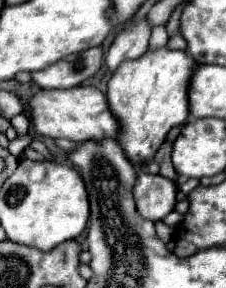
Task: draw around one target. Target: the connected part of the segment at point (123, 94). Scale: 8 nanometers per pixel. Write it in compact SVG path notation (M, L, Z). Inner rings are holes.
M169 46L147 50L137 60L125 60L113 72L107 84L107 100L113 116L121 122L121 136L117 142L133 164L149 164L163 144L167 132L185 124L189 118L189 80L197 62L187 50L171 50Z

